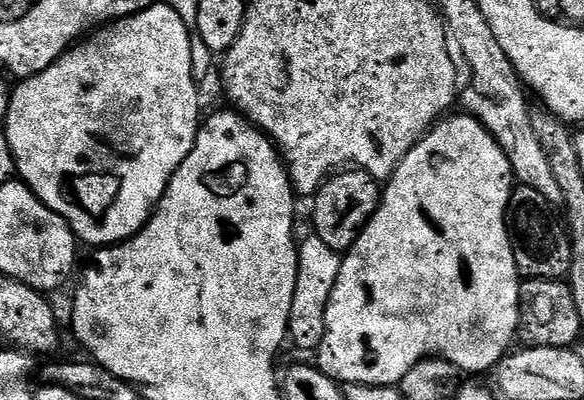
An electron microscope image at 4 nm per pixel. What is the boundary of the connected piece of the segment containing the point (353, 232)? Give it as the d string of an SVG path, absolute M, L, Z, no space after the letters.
M343 170L332 175L331 179L315 193L315 228L314 235L325 242L325 246L332 248L334 252L346 254L357 242L364 230L379 209L381 199L381 184L367 172L358 170Z

